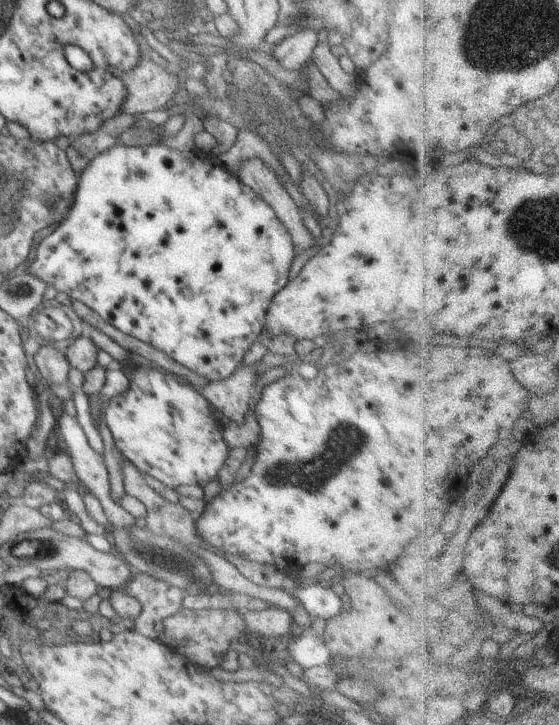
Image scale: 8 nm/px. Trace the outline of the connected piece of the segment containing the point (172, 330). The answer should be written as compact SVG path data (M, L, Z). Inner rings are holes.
M160 141L140 149L119 144L106 149L103 153L95 154L83 175L80 175L78 192L75 192L75 202L68 216L39 244L36 258L27 272L38 275L47 285L54 286L55 290L65 292L73 301L80 300L124 334L130 334L142 342L147 342L168 354L170 358L174 358L176 362L180 362L182 366L186 366L188 370L214 382L231 377L244 360L244 354L260 338L265 328L265 316L274 295L290 280L295 255L296 248L292 237L276 216L274 209L252 188L246 186L238 176L229 173L220 160L202 152L178 151Z

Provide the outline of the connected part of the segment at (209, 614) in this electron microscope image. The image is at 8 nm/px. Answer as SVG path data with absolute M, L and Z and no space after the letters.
M183 609L163 620L164 631L159 640L180 653L202 670L211 670L222 664L228 650L234 650L231 640L237 640L245 633L244 613L233 609Z

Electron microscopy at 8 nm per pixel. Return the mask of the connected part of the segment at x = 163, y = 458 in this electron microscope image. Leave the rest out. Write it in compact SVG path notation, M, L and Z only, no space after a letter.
M137 367L132 372L132 375L127 377L129 378L127 391L114 397L112 400L109 400L106 404L106 409L104 410L104 418L115 440L115 445L125 458L138 468L139 471L150 474L150 476L155 480L160 481L164 486L170 486L172 488L185 484L200 485L203 488L205 484L208 484L208 482L220 476L218 470L224 466L230 448L226 446L222 439L222 432L224 430L214 422L213 413L210 410L210 406L208 406L210 402L200 393L200 391L198 393L194 392L188 388L188 386L184 386L184 384L180 384L180 382L174 380L172 375L165 376L158 372L158 370L150 370L148 368Z

